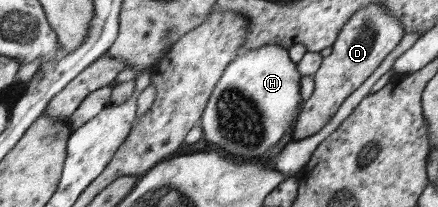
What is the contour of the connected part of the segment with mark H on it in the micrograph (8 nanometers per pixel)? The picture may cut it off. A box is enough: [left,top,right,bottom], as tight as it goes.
[199,32,420,176]

